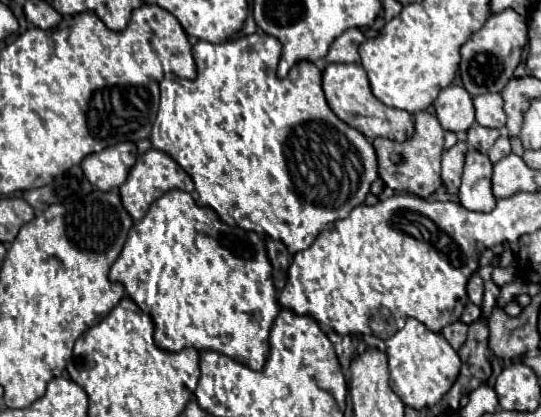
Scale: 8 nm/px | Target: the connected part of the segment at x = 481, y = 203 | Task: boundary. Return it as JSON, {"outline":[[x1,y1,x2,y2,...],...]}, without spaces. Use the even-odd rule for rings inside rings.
{"outline":[[468,151,462,185,458,189,460,203,470,211,492,211,496,207,496,197,492,195,490,179,492,179,492,163,488,155]]}

